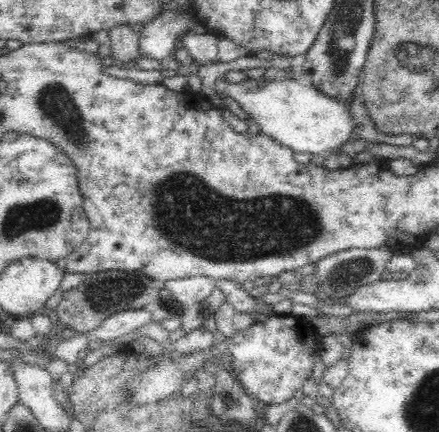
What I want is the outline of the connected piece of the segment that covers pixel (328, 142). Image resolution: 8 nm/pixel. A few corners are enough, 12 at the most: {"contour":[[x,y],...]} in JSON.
{"contour":[[302,80],[217,92],[293,152],[327,155],[355,138],[349,105]]}

